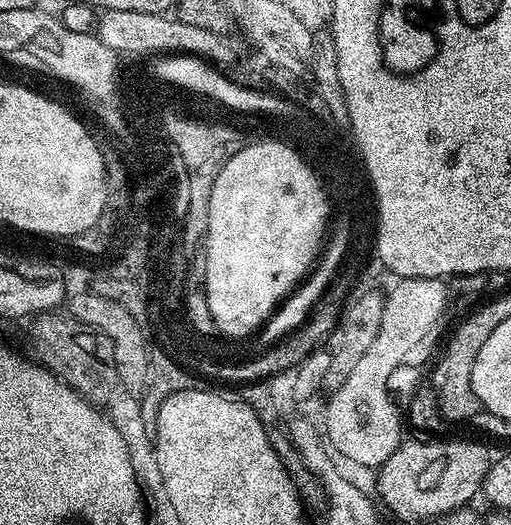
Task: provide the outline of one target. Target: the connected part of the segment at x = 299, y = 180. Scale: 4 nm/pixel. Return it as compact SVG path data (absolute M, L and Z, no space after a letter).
M262 141L242 146L241 150L223 165L219 177L215 177L215 189L211 189L211 213L207 217L207 237L205 238L205 288L207 289L207 305L211 305L211 317L215 321L218 332L233 341L241 341L241 331L249 331L269 306L273 299L285 291L285 287L293 284L298 273L305 271L305 263L309 263L309 255L313 255L313 239L321 235L319 225L319 207L313 207L313 193L318 189L318 184L313 183L313 175L307 174L304 168L297 163L296 157L289 156L289 151L274 149L271 145L265 145Z

